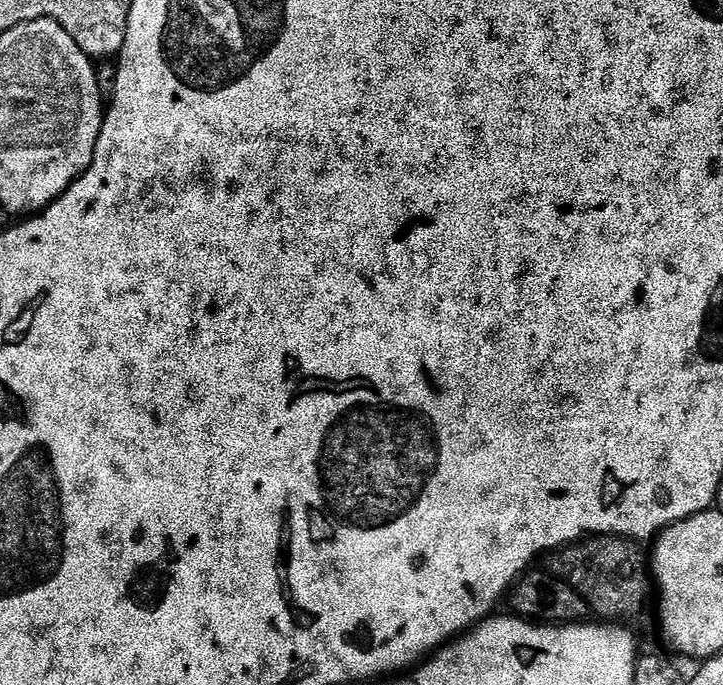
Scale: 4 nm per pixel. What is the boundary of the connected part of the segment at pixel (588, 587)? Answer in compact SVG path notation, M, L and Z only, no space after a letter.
M589 536L582 540L576 540L573 544L566 544L562 548L557 548L547 557L547 571L553 576L562 578L582 598L588 603L589 609L596 612L597 617L603 618L608 622L620 622L625 618L623 616L636 616L648 604L648 595L654 592L654 577L650 571L650 556L647 551L644 552L639 543L635 540L629 540L626 536Z

